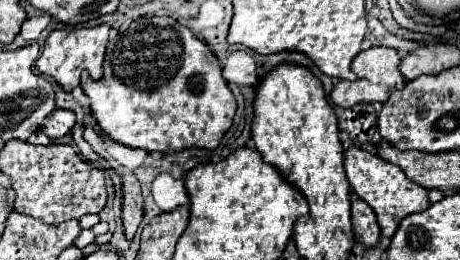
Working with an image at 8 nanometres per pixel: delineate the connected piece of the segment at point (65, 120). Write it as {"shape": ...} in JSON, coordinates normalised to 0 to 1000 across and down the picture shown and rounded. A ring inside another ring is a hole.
{"shape":[[[115,419],[98,458],[93,458],[93,512],[111,535],[133,535],[146,512],[154,512],[163,481],[163,435],[146,419]]]}

